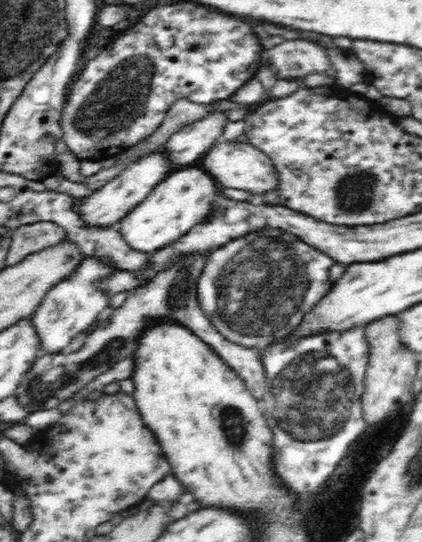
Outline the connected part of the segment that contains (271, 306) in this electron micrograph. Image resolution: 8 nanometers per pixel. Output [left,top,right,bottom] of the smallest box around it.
[197,229,333,350]

